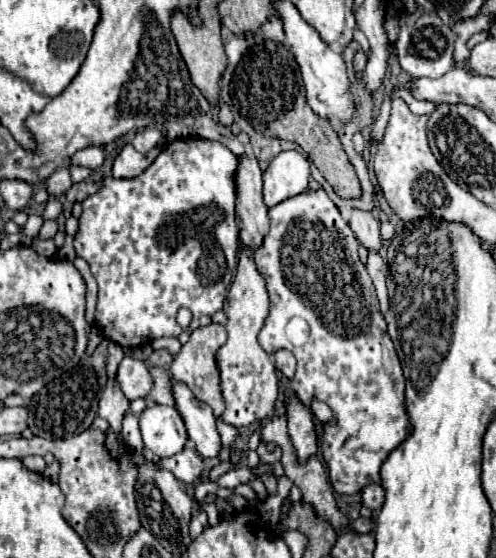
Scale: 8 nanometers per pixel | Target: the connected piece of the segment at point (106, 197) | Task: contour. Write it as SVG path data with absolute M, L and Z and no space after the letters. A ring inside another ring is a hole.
M206 138L174 140L158 154L154 164L136 178L114 180L106 178L102 190L88 196L82 206L80 228L74 236L74 248L80 258L90 264L98 282L96 324L102 334L120 344L138 348L154 338L178 336L182 328L176 322L176 312L186 306L192 312L188 330L208 326L210 316L222 310L228 286L232 284L238 266L238 224L236 224L236 186L234 174L238 158L222 146L222 142ZM174 230L174 246L168 246Z

